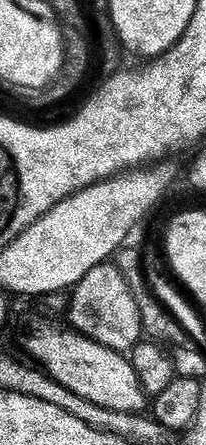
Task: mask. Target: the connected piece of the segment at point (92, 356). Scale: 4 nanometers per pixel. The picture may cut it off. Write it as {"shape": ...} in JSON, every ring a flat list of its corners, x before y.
{"shape":[[53,321,35,322,29,329,30,337,25,341,26,351,34,357,32,360,50,377,67,387,67,391,96,406,128,413,144,412,148,408,149,398,128,356,95,343,72,327,64,328,60,329]]}

